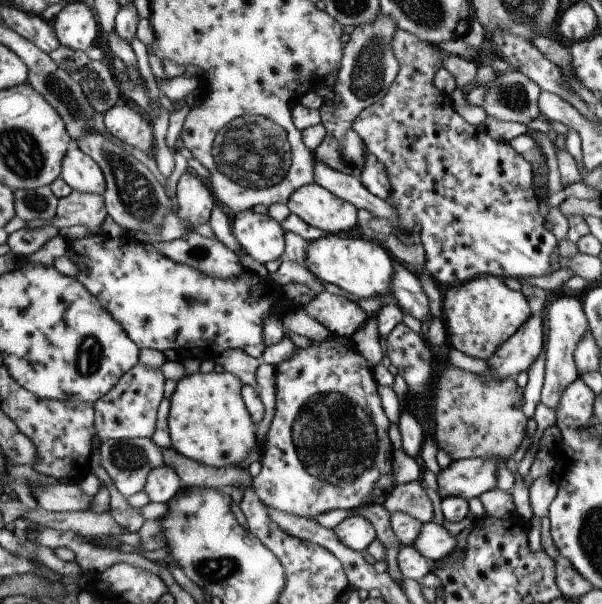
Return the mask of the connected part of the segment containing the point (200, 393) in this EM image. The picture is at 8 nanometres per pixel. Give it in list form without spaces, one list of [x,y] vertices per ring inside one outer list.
[[[224,372],[192,373],[178,381],[171,398],[169,429],[173,447],[196,462],[223,469],[247,461],[257,448],[252,416],[242,398],[243,382]]]

